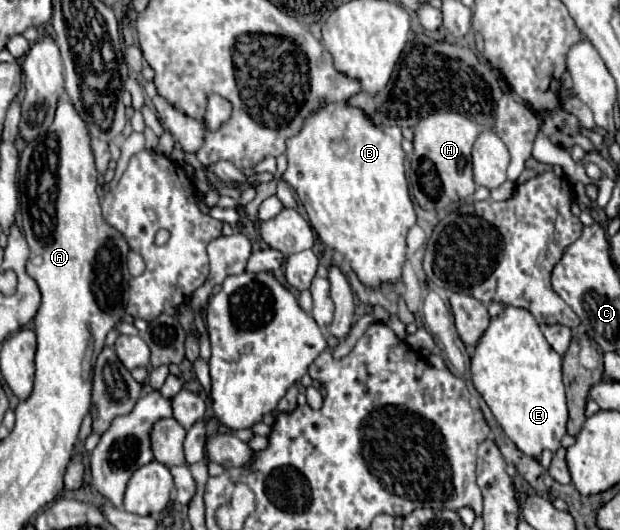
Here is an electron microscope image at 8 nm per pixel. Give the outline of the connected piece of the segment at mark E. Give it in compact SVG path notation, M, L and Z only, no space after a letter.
M509 306L501 316L491 318L471 358L471 380L503 432L523 454L537 460L543 450L561 448L561 438L567 434L561 356L547 344L529 310Z

